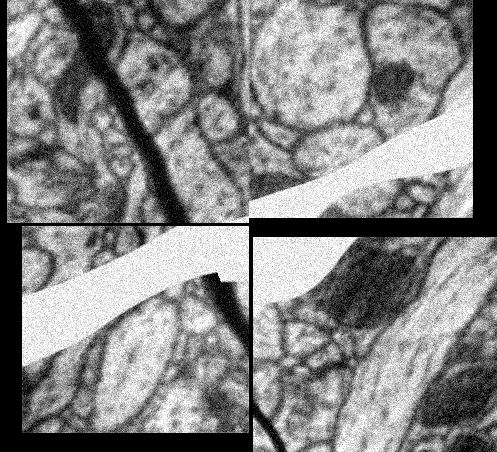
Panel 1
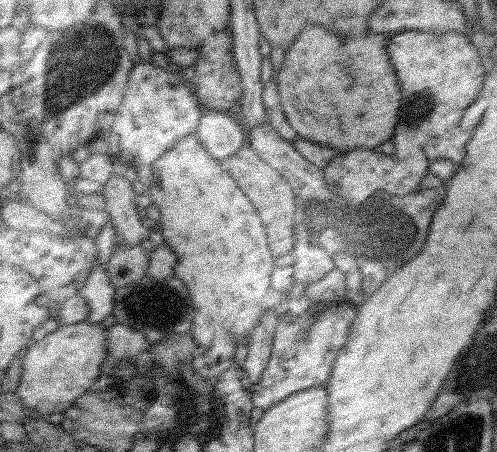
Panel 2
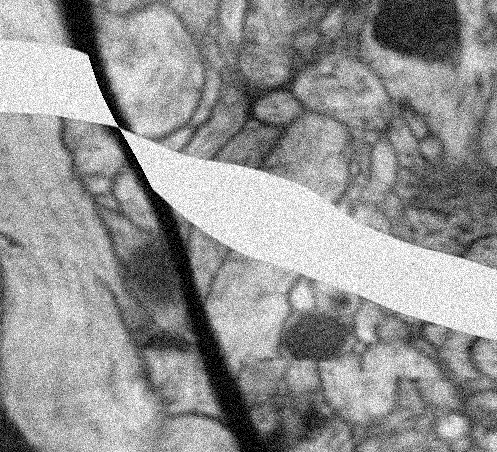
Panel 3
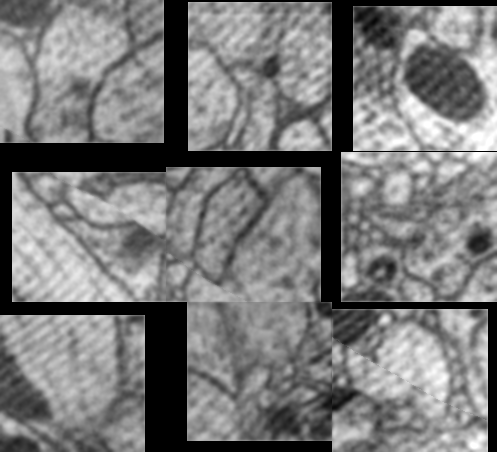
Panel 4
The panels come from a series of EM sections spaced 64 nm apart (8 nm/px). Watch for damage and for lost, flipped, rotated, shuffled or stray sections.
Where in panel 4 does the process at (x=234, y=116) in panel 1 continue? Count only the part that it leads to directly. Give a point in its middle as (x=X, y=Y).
(x=297, y=145)

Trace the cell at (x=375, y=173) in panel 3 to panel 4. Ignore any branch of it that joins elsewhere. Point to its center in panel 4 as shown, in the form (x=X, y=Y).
(x=398, y=183)

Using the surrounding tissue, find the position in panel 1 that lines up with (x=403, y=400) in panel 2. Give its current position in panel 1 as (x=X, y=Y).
(x=383, y=444)

